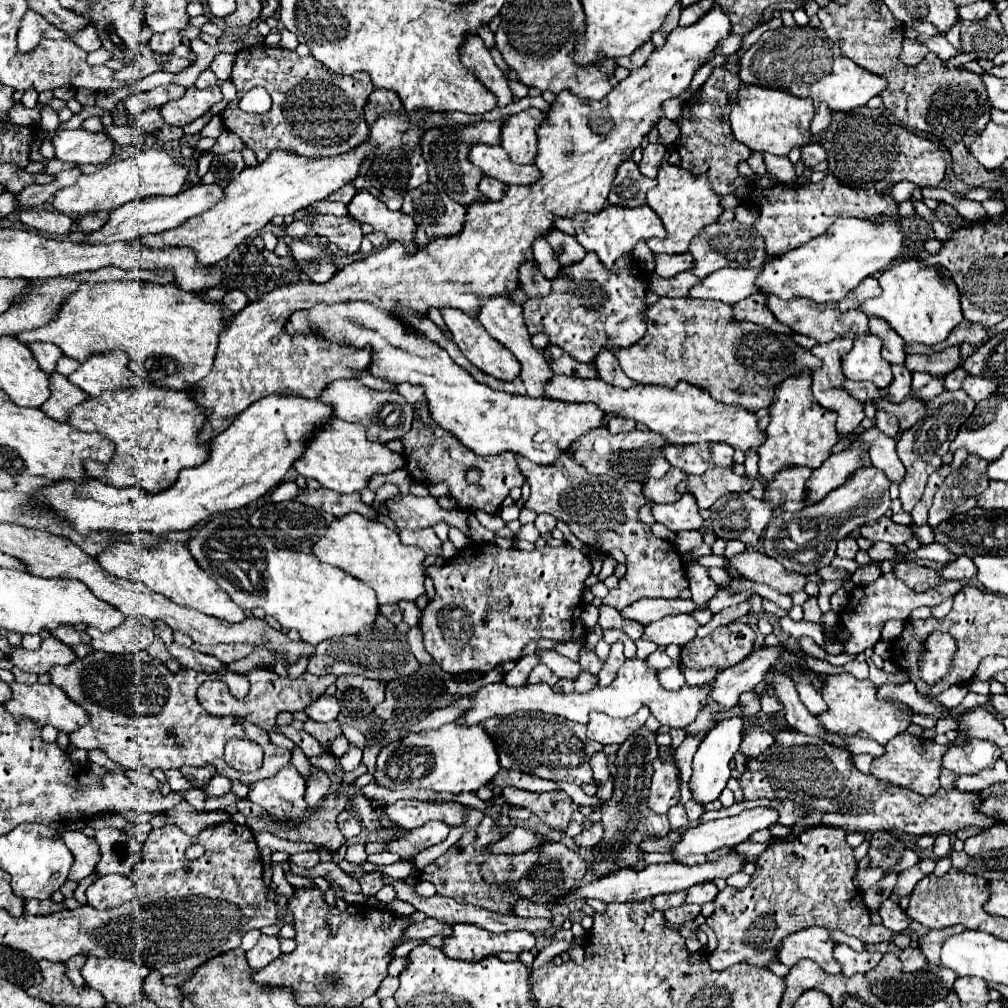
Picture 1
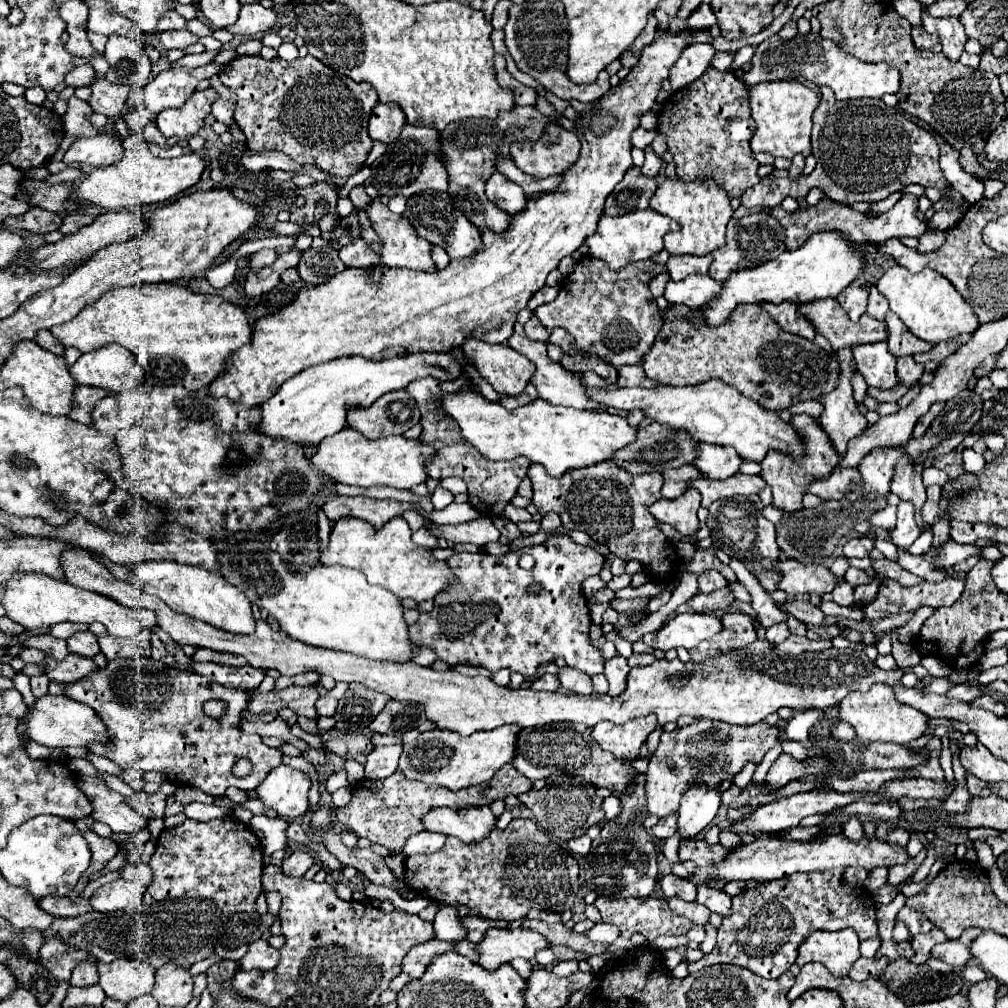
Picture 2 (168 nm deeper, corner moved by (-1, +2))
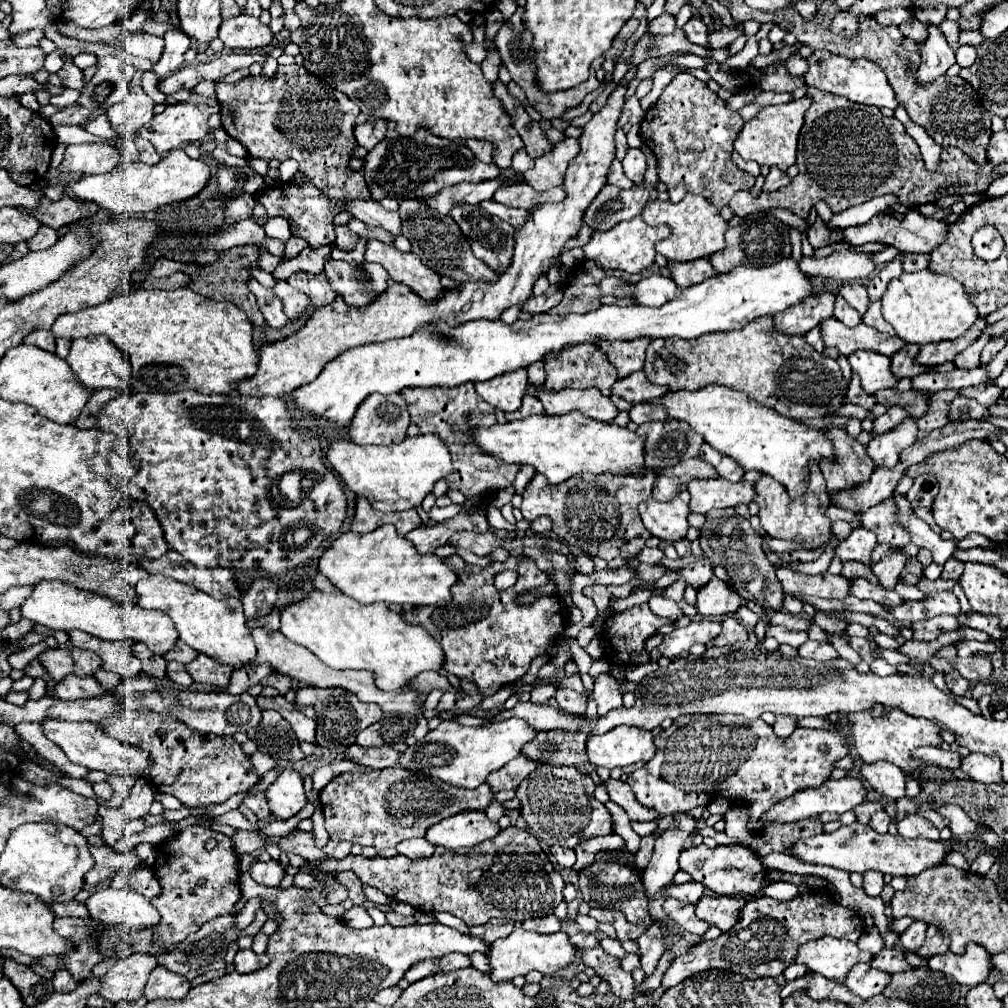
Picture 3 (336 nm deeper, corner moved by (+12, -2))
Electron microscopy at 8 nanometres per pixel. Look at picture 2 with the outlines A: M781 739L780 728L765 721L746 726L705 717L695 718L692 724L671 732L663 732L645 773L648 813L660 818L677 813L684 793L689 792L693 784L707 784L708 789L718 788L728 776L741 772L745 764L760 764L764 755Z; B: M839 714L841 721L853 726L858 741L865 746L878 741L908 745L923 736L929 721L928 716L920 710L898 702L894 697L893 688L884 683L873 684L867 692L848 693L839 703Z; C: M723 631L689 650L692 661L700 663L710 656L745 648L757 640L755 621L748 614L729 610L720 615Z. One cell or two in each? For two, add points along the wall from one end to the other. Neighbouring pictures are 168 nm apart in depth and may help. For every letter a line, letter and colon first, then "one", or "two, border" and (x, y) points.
A: one
B: one
C: one

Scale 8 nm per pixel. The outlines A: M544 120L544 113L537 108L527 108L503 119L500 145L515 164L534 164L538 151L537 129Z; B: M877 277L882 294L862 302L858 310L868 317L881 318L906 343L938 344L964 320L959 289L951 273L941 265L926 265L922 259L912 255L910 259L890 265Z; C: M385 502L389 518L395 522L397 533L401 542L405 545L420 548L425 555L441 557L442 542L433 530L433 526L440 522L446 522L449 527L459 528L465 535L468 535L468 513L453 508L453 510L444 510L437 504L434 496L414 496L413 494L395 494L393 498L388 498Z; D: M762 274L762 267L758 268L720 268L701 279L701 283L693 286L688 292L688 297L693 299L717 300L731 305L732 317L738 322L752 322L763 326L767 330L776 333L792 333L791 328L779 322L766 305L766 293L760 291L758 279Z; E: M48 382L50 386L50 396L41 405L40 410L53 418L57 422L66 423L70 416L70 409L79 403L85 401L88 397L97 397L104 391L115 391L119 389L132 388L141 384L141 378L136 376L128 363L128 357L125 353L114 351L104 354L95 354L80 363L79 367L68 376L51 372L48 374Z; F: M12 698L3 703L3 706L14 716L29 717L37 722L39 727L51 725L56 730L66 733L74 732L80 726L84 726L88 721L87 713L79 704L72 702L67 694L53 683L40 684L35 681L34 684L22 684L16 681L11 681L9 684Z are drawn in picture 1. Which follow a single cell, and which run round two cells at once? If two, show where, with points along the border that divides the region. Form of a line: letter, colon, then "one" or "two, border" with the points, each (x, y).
A: one
B: one
C: two, border (432, 527), (427, 526), (416, 529), (404, 527), (398, 529)
D: two, border (760, 291), (751, 293), (731, 305)
E: two, border (67, 376), (75, 386), (88, 396)
F: one

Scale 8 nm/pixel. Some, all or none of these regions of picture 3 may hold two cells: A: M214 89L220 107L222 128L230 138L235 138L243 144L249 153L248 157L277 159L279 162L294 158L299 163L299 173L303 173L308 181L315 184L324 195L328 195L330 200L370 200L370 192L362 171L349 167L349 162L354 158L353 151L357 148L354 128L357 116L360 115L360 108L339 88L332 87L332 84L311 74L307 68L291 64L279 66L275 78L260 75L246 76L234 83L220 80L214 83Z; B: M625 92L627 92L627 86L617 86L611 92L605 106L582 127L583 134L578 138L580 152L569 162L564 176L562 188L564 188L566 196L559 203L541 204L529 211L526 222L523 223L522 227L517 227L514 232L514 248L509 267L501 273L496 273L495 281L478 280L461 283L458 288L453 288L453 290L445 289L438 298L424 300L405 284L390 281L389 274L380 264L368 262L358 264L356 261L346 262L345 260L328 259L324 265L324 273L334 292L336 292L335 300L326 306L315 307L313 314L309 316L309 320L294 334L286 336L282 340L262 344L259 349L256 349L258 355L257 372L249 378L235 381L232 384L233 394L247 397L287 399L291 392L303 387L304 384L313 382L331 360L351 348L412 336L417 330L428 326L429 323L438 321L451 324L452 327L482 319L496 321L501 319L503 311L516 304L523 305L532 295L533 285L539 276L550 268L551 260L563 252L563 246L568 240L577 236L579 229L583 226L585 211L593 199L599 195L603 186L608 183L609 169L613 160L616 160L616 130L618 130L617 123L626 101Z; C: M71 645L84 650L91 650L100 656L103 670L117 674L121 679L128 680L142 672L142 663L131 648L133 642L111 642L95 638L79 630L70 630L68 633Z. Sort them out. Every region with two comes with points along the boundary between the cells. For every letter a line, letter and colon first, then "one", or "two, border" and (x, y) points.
A: one
B: two, border (389, 280), (381, 293), (362, 306), (352, 306), (339, 295), (336, 295)
C: one

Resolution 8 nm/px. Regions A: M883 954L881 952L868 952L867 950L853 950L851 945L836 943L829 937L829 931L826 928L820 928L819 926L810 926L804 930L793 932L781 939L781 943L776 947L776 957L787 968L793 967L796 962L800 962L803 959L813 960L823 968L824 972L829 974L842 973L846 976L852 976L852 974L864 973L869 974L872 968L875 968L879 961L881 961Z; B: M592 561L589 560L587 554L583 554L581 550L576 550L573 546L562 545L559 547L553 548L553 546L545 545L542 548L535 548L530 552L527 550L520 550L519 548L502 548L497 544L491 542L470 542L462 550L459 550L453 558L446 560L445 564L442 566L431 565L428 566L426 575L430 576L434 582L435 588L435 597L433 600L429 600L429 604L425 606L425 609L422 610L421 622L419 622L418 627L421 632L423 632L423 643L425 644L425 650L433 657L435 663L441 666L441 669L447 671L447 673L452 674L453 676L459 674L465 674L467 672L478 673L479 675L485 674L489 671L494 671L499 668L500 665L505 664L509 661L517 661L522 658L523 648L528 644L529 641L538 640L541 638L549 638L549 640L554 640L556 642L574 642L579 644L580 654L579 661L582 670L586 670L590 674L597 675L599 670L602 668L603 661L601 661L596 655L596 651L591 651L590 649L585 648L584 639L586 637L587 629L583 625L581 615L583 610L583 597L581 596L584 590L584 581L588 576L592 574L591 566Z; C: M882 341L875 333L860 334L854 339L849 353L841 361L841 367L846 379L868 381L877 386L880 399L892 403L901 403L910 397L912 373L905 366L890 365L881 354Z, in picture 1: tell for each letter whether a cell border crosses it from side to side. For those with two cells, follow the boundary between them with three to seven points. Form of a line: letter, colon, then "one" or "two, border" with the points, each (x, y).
A: two, border (835, 942), (832, 953), (842, 972)
B: one
C: two, border (892, 365), (892, 379), (886, 386), (878, 389)

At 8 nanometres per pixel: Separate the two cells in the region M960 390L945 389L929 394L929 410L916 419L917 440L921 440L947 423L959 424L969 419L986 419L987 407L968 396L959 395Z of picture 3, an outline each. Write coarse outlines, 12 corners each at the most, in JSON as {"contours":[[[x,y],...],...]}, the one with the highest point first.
{"contours":[[[960,390],[929,394],[929,410],[916,419],[917,440],[948,423],[950,405]],[[957,395],[949,408],[948,423],[986,419],[987,407]]]}

